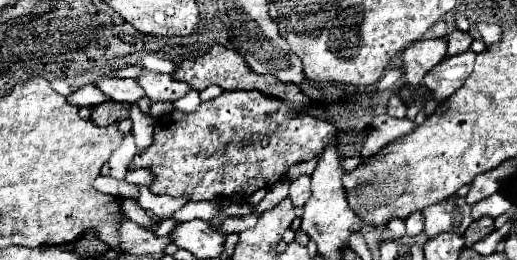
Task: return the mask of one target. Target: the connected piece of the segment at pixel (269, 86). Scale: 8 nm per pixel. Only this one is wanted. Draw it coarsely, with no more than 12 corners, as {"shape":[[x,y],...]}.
{"shape":[[213,46],[173,74],[195,90],[259,90],[311,106],[299,84],[249,70],[235,50]]}

